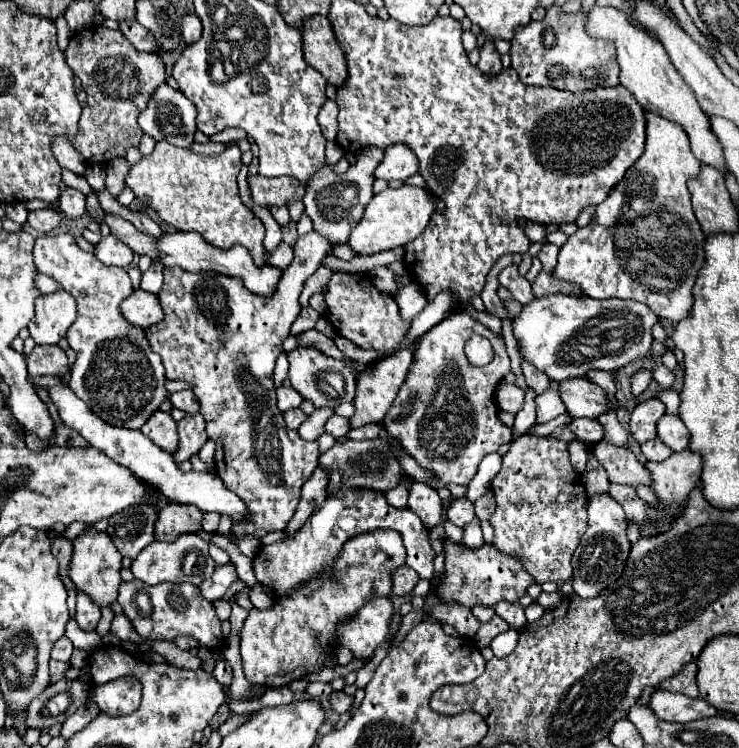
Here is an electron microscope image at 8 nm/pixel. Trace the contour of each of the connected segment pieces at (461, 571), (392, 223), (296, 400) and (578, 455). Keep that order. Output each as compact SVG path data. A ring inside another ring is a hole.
M449 538L443 540L445 550L445 578L439 584L437 592L443 602L461 602L465 606L489 606L493 608L497 602L519 602L525 594L527 586L533 584L533 576L525 570L519 556L503 554L493 544L483 544L481 548L469 548L461 542L451 542Z
M403 184L401 188L387 188L385 192L373 196L369 206L365 208L363 218L351 230L347 244L357 256L373 256L383 250L405 246L425 230L433 212L433 200L429 198L429 192L425 188L407 184Z
M279 386L277 388L277 406L285 412L297 408L303 402L303 396L293 386Z
M573 440L569 442L569 454L571 454L571 464L575 468L575 472L585 472L585 464L587 464L587 450L581 444L581 440Z

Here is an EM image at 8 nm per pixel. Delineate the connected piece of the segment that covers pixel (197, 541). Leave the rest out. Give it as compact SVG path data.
M193 532L191 534L181 534L181 538L177 538L175 542L151 542L133 560L131 572L137 580L141 580L145 584L191 582L191 584L199 586L205 578L209 578L213 574L213 568L215 568L215 562L209 558L207 548L209 548L209 542L205 542L203 538L199 538Z

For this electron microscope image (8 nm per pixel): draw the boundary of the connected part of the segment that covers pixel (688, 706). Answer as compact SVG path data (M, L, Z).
M655 690L651 694L649 708L659 720L679 722L679 724L687 724L687 722L717 714L717 710L709 706L703 698L687 698L687 696L663 692L663 690Z

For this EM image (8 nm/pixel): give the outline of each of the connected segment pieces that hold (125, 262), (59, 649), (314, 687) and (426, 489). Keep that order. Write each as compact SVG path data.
M107 236L95 246L95 256L105 262L107 266L121 266L127 268L133 262L133 250L125 246L119 238Z
M67 636L59 638L53 652L51 652L51 658L53 660L61 660L61 662L69 662L71 660L71 652L73 652L73 644Z
M311 682L311 686L307 686L307 690L305 690L305 694L309 694L311 698L319 698L319 700L327 698L331 692L333 692L331 684L327 684L327 682Z
M413 482L409 486L409 502L407 506L423 520L423 524L427 528L433 528L435 524L441 522L441 498L437 494L437 490L433 490L427 484L421 482Z

